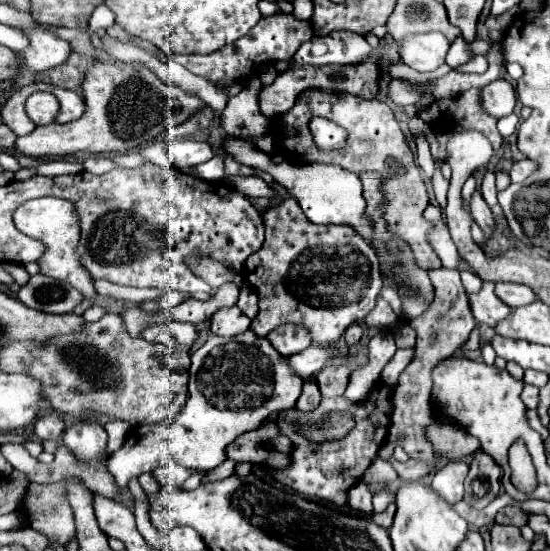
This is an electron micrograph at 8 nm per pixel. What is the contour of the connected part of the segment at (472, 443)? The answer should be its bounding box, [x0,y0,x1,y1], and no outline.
[425,424,481,462]

